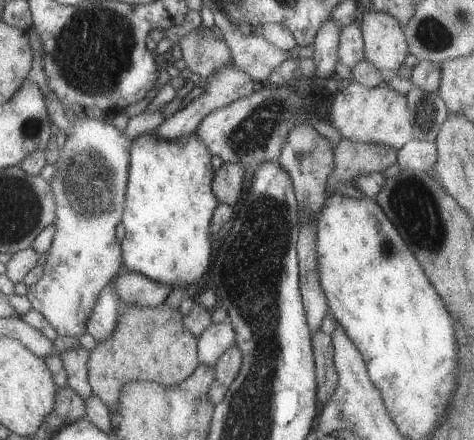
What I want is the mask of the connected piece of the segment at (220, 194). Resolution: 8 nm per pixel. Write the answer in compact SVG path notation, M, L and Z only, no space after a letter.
M224 163L215 172L212 187L216 200L228 206L236 206L244 190L245 167L241 163Z

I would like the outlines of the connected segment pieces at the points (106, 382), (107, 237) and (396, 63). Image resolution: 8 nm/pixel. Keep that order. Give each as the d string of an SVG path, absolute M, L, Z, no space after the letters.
M164 303L154 308L134 304L122 307L116 330L104 342L96 342L88 362L88 382L93 394L109 410L118 410L120 390L128 382L144 380L162 386L174 386L186 380L196 370L199 365L197 338L186 330L184 317L179 308Z
M83 115L71 123L71 134L60 140L60 158L54 164L58 171L50 182L56 201L54 238L43 265L42 277L27 288L27 297L32 308L46 317L58 336L79 337L87 331L90 312L94 310L102 288L123 271L121 241L117 237L116 228L122 220L126 206L131 143L125 132L121 134L114 125L107 124L105 120L94 120Z
M365 12L362 22L365 60L380 71L396 71L409 54L405 30L386 12Z

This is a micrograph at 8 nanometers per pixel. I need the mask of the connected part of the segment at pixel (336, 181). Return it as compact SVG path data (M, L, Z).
M342 138L333 151L335 168L330 172L327 186L330 192L354 191L355 179L371 173L383 173L397 163L397 152L382 144L358 143Z

